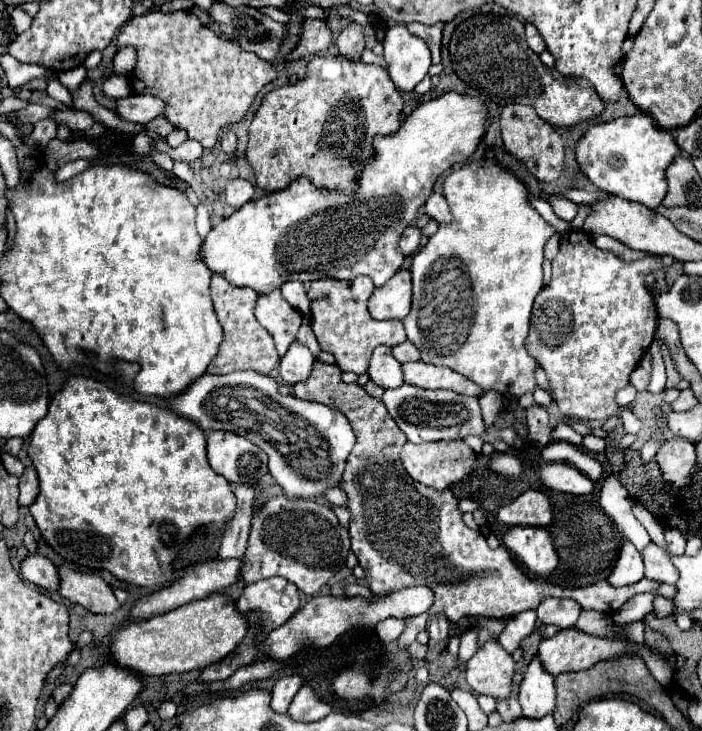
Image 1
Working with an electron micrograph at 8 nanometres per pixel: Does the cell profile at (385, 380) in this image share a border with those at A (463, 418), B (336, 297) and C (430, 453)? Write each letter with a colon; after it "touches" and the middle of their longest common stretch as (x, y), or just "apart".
A: touches (394, 388)
B: touches (372, 353)
C: apart

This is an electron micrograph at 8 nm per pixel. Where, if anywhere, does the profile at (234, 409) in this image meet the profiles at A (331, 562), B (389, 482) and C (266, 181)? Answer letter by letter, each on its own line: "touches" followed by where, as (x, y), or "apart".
A: touches (298, 499)
B: touches (344, 416)
C: apart

